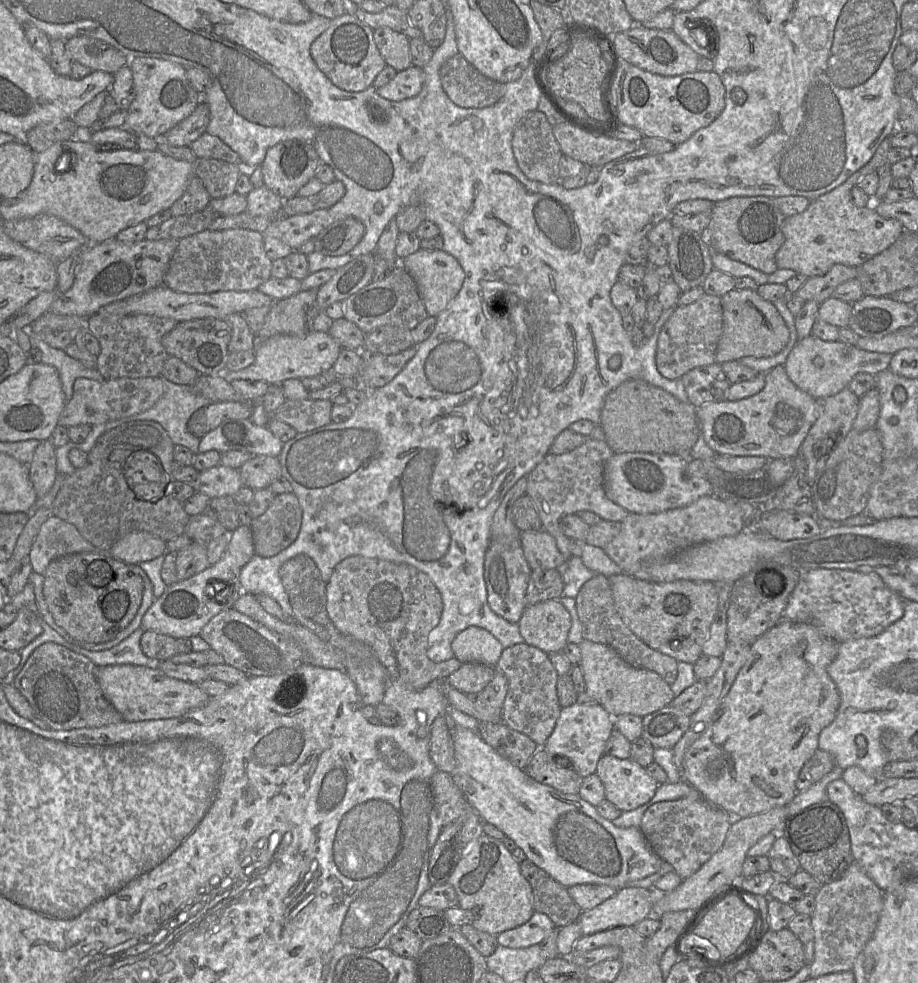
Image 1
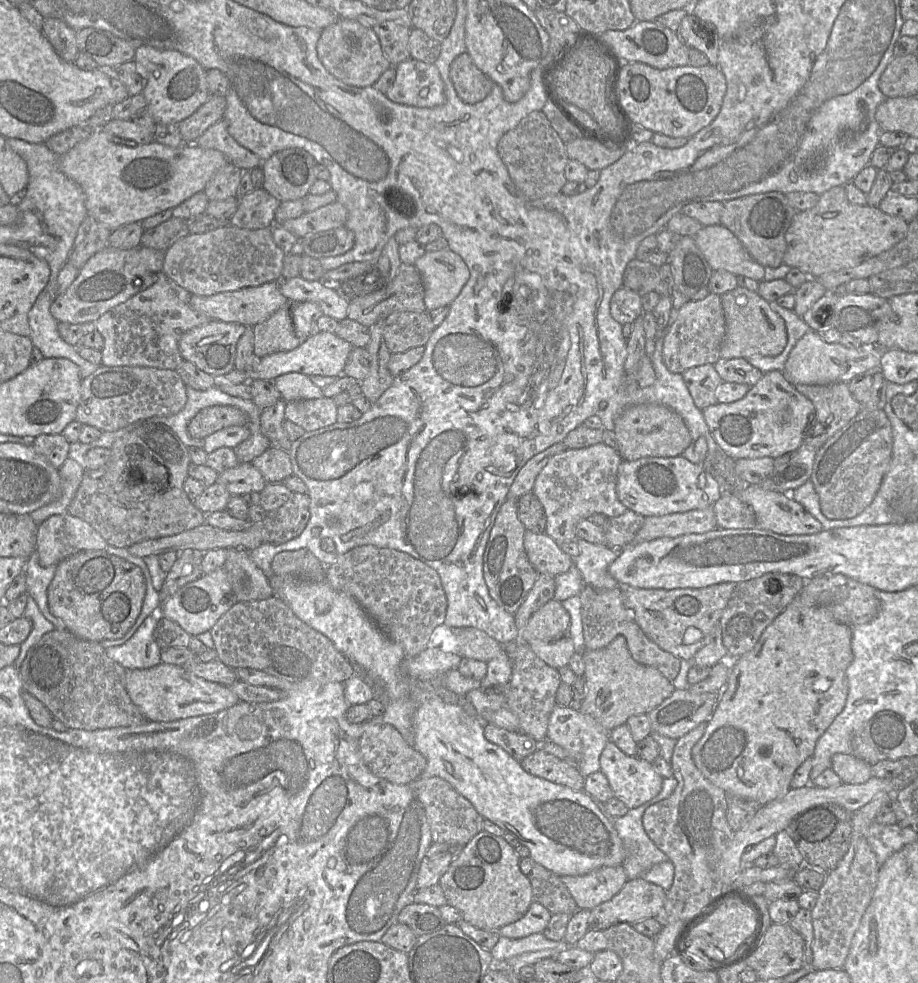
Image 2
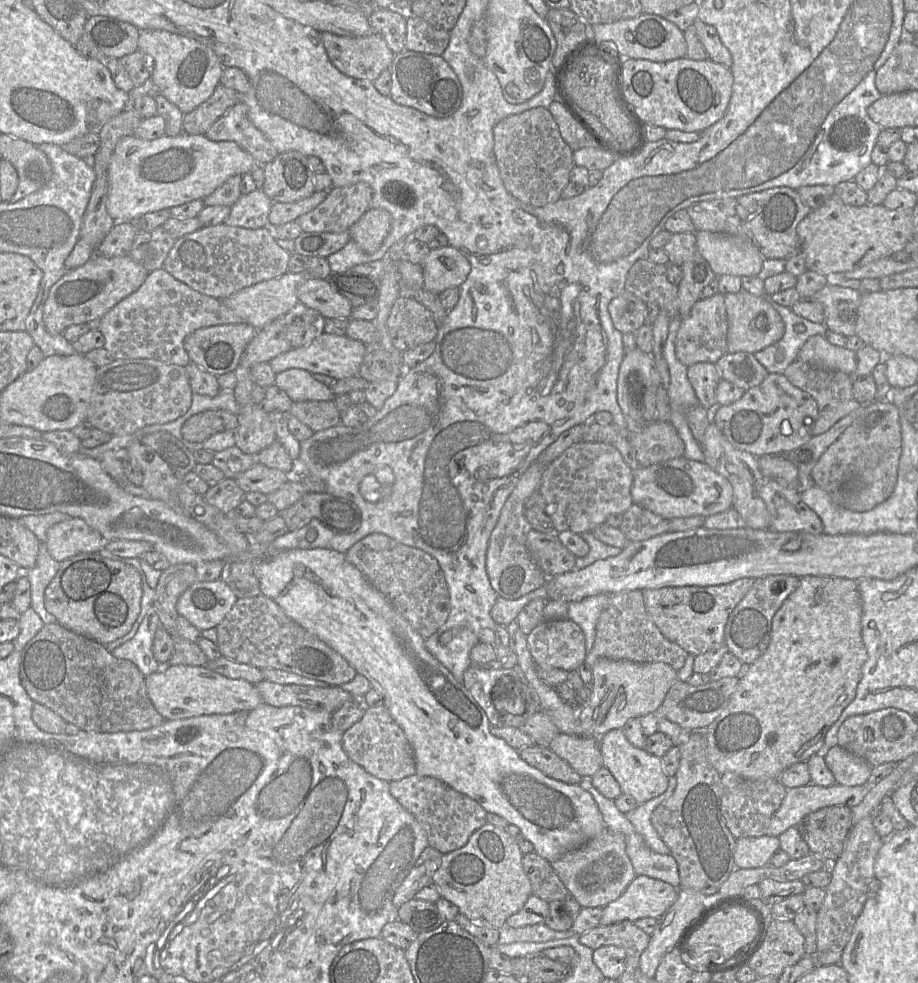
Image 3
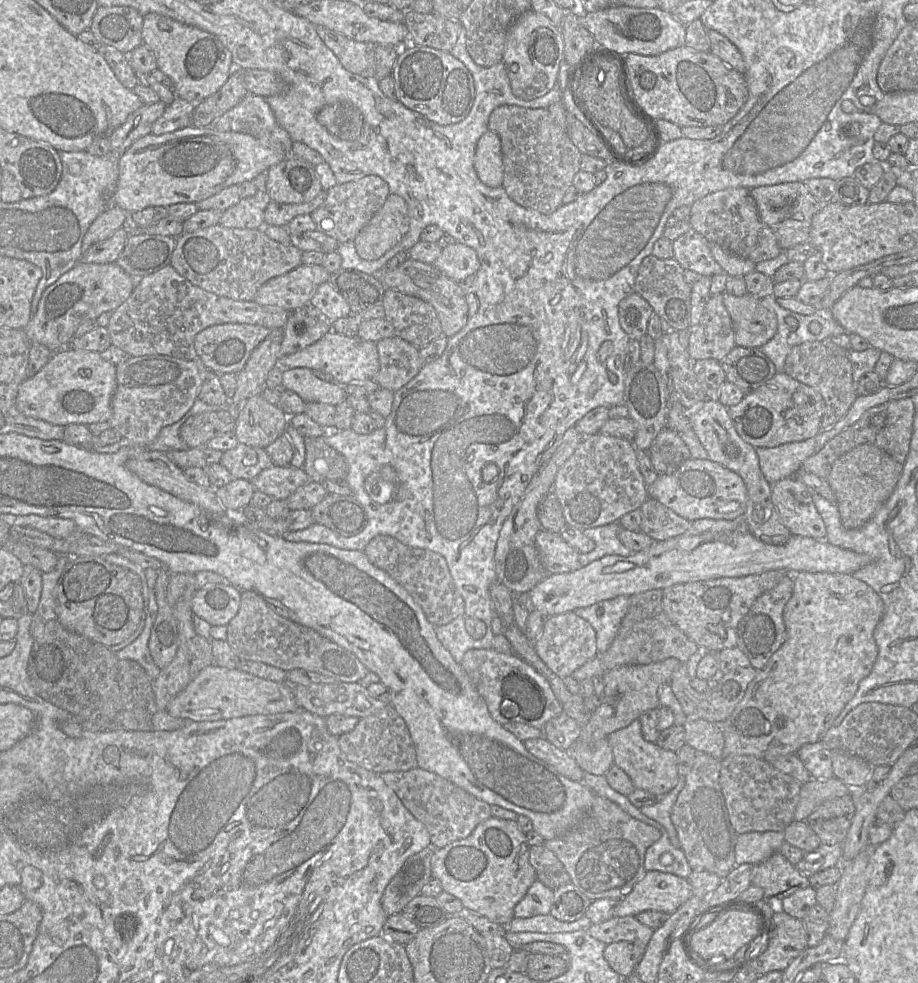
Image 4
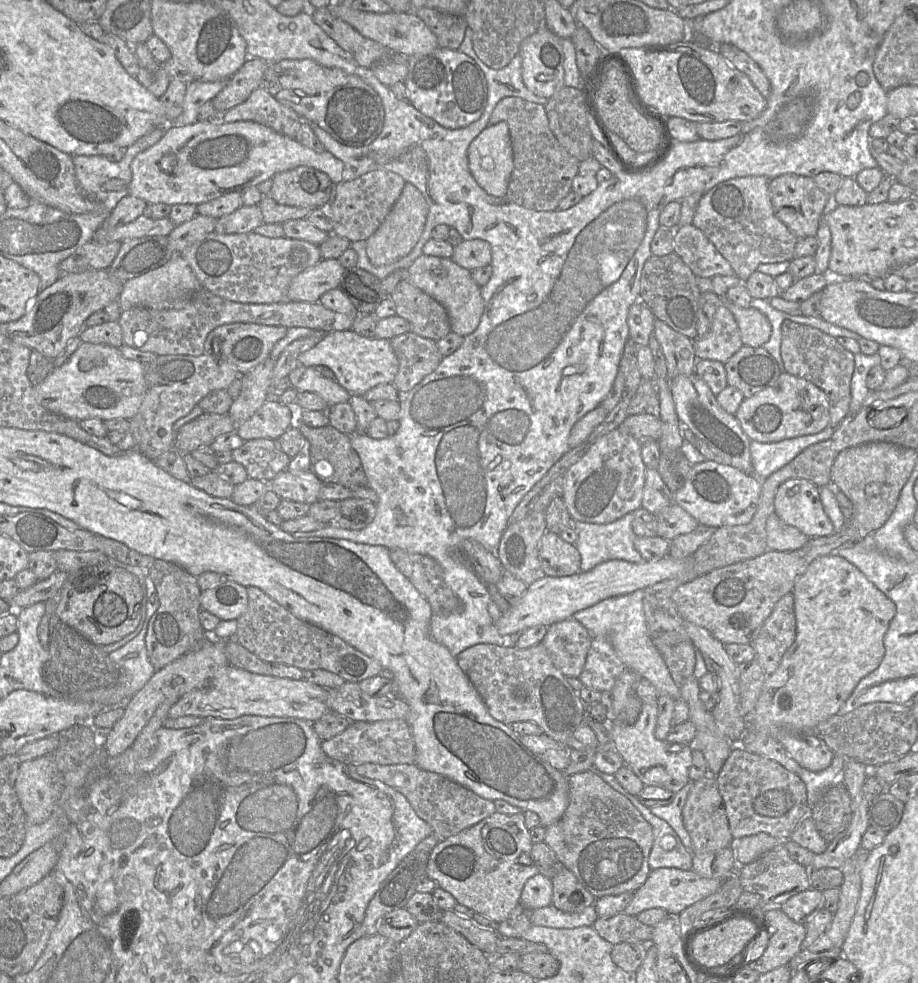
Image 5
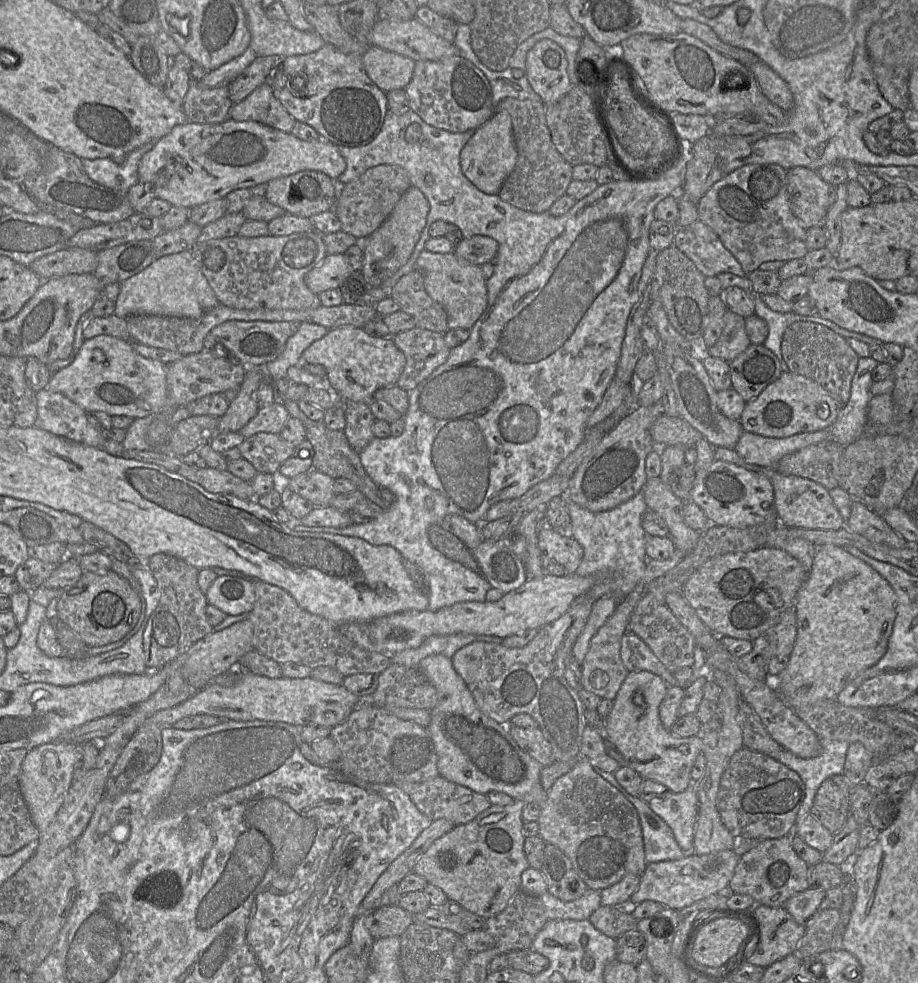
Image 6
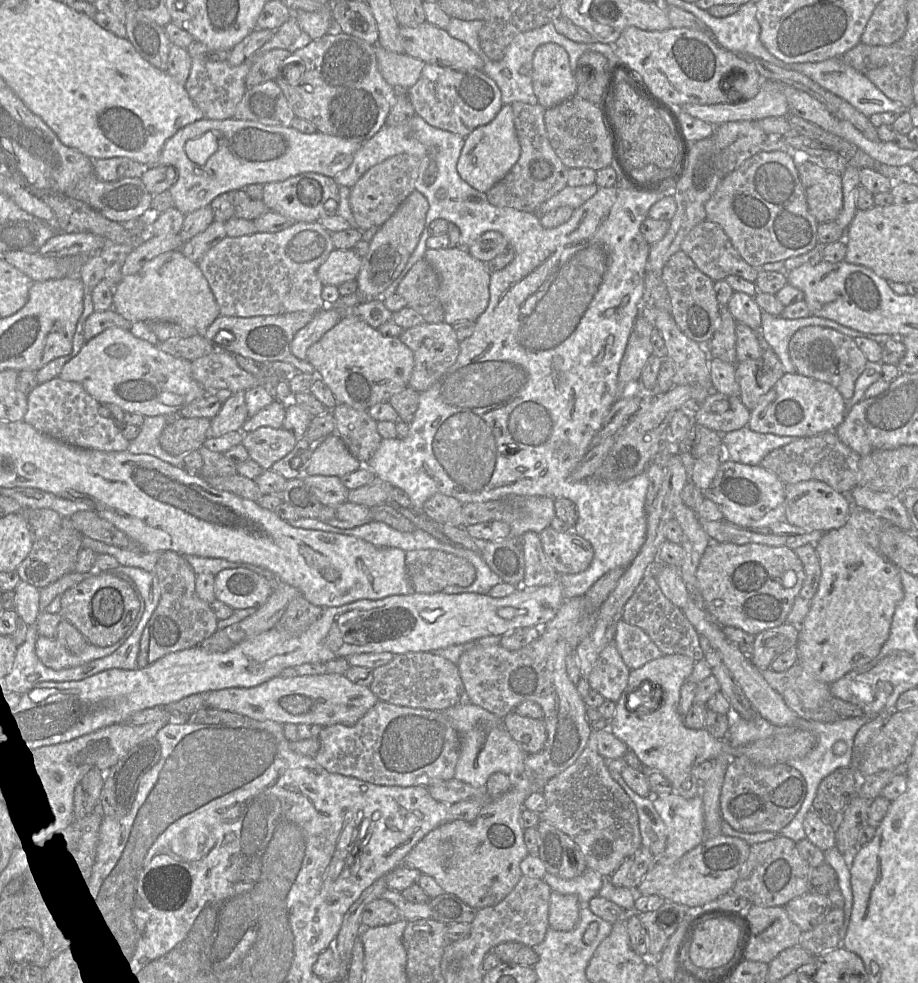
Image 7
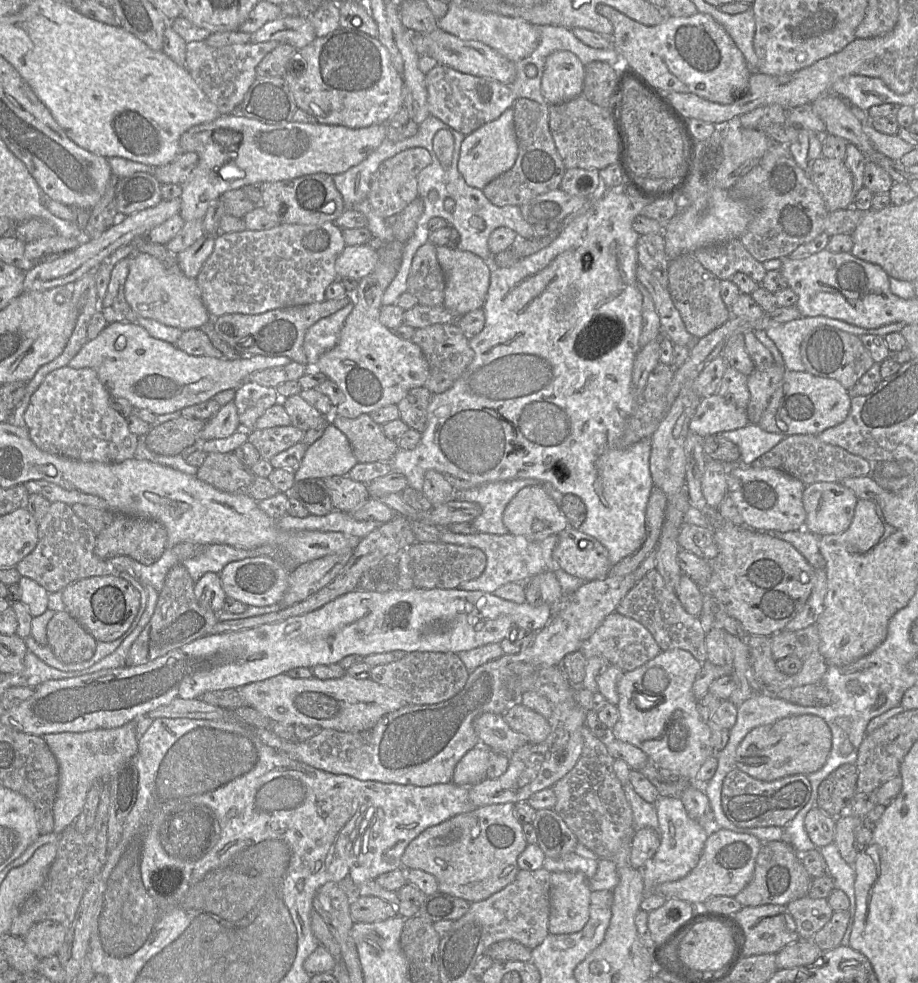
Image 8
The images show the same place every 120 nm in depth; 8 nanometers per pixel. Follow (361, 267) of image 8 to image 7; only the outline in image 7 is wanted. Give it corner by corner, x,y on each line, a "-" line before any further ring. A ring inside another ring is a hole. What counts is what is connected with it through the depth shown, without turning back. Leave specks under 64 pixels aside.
334,249
318,268
317,275
324,286
339,286
357,278
362,258
352,249

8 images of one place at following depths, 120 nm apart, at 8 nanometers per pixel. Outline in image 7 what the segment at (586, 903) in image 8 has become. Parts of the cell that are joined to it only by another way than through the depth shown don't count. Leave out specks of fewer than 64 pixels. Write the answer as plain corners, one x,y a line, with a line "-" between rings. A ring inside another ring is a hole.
551,891
549,901
549,928
557,931
570,931
579,921
582,904
572,894
560,894

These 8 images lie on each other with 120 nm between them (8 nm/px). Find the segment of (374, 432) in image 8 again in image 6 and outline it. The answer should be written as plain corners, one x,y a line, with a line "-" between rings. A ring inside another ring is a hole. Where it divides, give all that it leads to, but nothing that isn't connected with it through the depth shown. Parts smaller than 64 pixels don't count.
346,401
346,425
343,429
350,445
361,452
375,437
373,424
376,420
368,403

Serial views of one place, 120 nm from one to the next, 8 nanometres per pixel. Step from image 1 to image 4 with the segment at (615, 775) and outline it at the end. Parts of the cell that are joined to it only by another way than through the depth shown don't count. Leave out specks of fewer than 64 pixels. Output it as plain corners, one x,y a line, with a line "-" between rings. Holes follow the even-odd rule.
639,719
611,733
606,739
612,749
614,765
630,777
635,789
648,791
661,798
677,785
680,777
676,752
665,750
656,743
646,741
642,735

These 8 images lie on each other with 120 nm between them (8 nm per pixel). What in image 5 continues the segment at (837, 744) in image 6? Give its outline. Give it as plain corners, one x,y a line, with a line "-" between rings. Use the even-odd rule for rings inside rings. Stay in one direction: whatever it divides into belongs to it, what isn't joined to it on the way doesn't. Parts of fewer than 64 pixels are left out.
834,755
830,766
819,772
812,772
802,768
798,776
805,783
807,790
807,803
811,808
822,796
824,791
839,781
846,763
844,757

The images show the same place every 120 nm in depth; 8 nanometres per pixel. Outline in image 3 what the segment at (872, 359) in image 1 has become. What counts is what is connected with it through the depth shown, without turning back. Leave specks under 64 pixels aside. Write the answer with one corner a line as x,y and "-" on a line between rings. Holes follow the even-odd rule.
824,335
807,339
798,353
798,359
818,367
852,375
857,366
856,352
831,344

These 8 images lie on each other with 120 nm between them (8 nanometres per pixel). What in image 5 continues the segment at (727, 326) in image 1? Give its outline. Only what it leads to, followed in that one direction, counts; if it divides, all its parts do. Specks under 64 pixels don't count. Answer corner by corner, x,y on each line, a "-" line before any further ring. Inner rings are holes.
722,296
723,305
733,314
741,335
743,345
760,347
772,334
772,326
765,314
754,307
741,307

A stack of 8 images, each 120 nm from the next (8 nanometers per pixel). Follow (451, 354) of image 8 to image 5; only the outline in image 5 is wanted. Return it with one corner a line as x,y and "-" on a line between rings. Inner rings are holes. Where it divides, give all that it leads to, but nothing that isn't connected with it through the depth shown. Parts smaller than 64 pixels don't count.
411,331
391,338
390,343
399,361
399,369
392,384
400,393
409,392
414,388
424,377
438,367
443,358
435,340
419,336

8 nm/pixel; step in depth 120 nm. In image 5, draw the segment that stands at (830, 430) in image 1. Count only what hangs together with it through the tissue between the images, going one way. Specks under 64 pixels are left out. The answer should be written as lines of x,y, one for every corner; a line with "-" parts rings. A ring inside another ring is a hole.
790,320
782,323
781,357
785,371
806,379
824,391
829,402
830,425
837,427
849,414
854,354
837,339
809,325

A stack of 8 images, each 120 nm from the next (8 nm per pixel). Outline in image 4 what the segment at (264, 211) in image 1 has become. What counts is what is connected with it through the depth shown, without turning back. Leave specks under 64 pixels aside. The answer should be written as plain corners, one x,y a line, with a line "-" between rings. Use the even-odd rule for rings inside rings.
258,192
242,198
236,205
223,211
219,224
224,227
240,229
262,229
264,211
271,199
266,192

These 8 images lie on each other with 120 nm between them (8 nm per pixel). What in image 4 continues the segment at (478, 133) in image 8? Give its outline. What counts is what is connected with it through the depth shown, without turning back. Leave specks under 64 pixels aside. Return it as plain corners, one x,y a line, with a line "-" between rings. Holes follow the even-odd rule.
488,130
478,140
474,168
480,181
490,188
502,186
504,166
501,140
497,133

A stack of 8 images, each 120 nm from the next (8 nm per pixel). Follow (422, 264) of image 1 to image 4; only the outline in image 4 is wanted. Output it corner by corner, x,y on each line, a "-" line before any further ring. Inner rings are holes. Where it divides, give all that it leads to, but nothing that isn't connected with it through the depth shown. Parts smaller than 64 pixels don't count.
459,242
443,248
440,256
433,264
456,282
476,274
480,268
476,251

